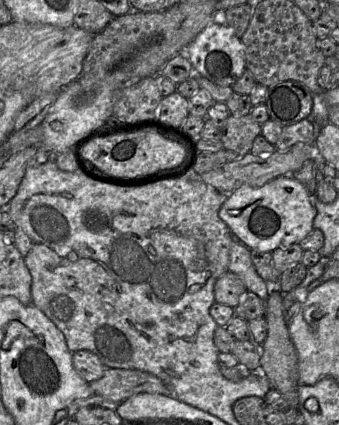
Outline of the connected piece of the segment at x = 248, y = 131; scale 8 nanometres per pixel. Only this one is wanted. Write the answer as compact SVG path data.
M250 114L244 116L230 115L222 130L223 147L244 156L251 152L254 139L261 134L261 124Z

